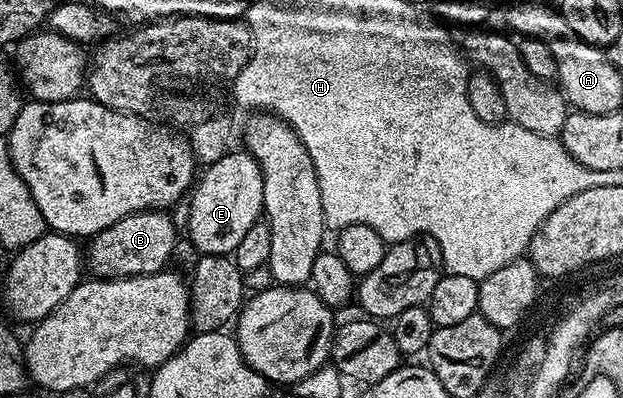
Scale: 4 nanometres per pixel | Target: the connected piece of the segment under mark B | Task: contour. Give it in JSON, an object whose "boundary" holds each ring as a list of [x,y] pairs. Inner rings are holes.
{"boundary":[[[147,209],[141,213],[127,213],[118,223],[106,227],[86,245],[86,269],[93,278],[137,277],[161,272],[176,249],[176,225],[167,212]]]}

